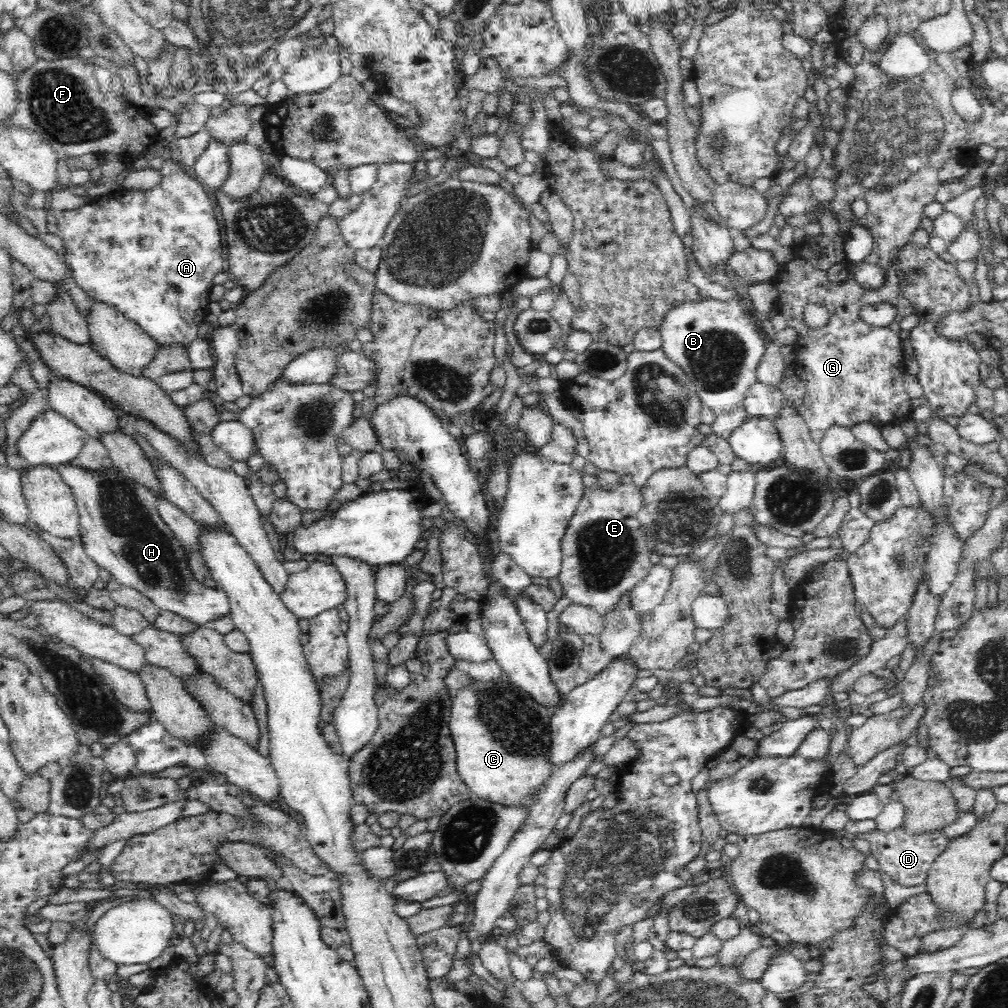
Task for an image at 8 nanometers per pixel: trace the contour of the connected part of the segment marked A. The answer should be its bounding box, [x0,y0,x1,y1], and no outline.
[47,160,224,349]

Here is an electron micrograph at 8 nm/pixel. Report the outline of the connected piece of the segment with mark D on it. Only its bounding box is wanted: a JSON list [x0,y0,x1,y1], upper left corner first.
[856,824,950,887]

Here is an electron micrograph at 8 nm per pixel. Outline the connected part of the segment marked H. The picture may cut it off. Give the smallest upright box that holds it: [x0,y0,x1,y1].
[57,465,234,635]

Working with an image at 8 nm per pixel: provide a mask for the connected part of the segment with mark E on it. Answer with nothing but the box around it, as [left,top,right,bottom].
[558,483,653,616]

